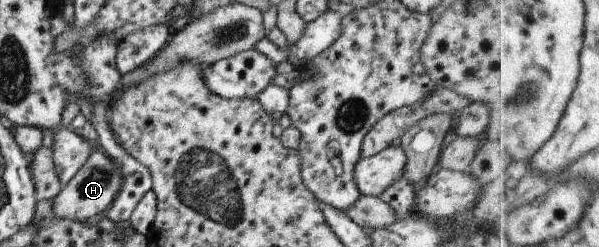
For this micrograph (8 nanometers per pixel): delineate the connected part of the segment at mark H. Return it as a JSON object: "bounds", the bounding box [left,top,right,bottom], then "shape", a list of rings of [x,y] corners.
{"bounds":[53,149,123,221],"shape":[[[102,149],[91,152],[87,163],[77,171],[67,185],[54,197],[53,215],[57,219],[73,219],[73,221],[84,221],[105,211],[117,197],[123,183],[123,173],[118,166],[109,159]]]}

